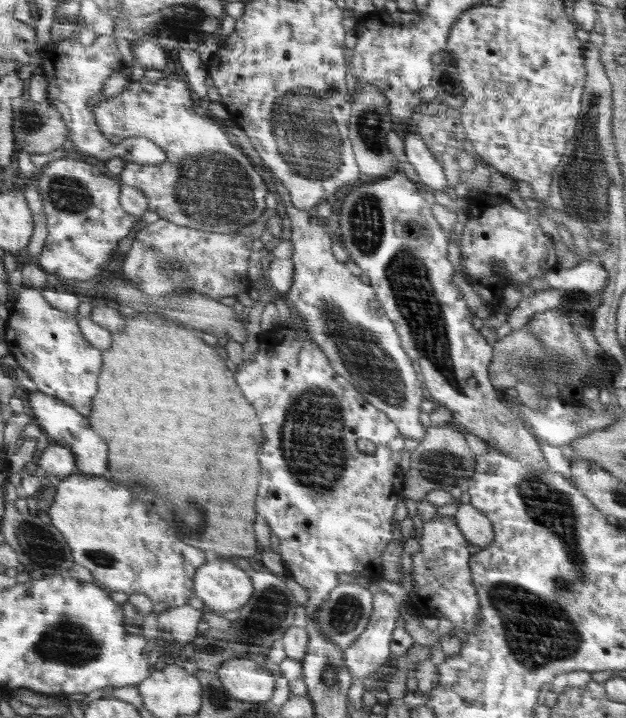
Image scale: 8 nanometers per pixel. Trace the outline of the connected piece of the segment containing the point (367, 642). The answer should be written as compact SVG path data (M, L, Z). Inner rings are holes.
M385 591L376 593L375 612L371 614L370 624L364 629L362 636L345 649L343 654L346 658L346 666L356 680L367 677L368 674L378 670L380 666L391 662L391 637L394 636L399 614L399 602L394 597Z

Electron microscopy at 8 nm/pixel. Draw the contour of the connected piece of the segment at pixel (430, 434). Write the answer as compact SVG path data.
M448 425L436 426L428 428L427 437L412 452L409 466L404 497L418 502L425 499L425 494L433 489L450 493L455 486L464 487L464 483L475 474L476 458L460 431Z

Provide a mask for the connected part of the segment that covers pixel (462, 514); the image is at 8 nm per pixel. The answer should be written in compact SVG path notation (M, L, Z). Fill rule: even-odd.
M461 504L455 519L459 523L459 529L471 544L484 548L493 542L492 521L472 504Z

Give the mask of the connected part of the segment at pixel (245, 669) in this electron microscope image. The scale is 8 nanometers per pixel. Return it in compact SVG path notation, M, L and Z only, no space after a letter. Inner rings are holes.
M236 658L224 662L216 671L216 674L222 678L224 688L235 698L248 702L266 702L272 698L274 692L274 676L270 669L264 670L256 664L258 658Z

